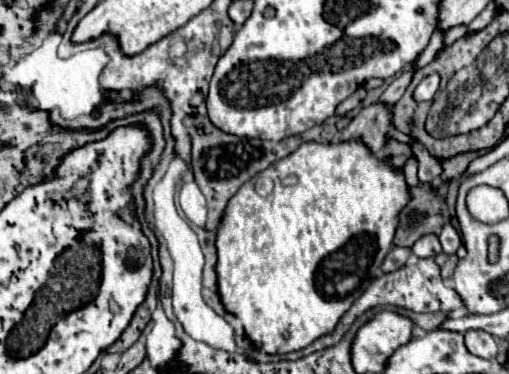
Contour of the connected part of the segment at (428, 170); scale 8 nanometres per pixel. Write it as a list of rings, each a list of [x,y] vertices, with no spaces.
[[[413,142],[411,148],[413,148],[413,154],[419,160],[419,180],[421,182],[431,182],[433,178],[441,176],[441,164],[439,164],[437,158],[429,156],[429,152],[419,142]]]

